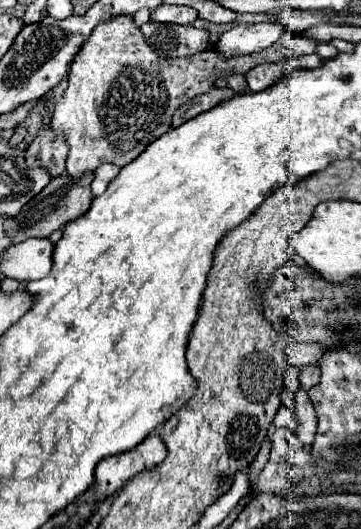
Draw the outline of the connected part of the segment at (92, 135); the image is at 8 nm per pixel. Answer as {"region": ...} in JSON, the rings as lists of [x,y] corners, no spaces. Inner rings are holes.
{"region":[[[116,17],[108,23],[100,23],[74,59],[68,73],[68,89],[56,103],[50,121],[50,129],[62,135],[70,147],[66,175],[78,181],[102,163],[114,163],[118,167],[128,165],[154,139],[168,131],[172,113],[188,99],[206,93],[216,77],[246,73],[260,63],[314,53],[314,49],[314,41],[306,41],[296,33],[286,33],[272,47],[252,55],[220,57],[220,53],[208,49],[190,57],[162,59],[152,57],[152,49],[132,17]]]}

